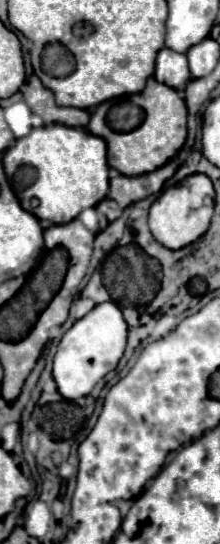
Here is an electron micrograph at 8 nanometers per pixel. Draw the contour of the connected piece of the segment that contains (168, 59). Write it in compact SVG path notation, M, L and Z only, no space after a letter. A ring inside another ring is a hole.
M163 47L155 61L155 79L159 83L171 85L173 89L182 90L190 78L186 55Z

